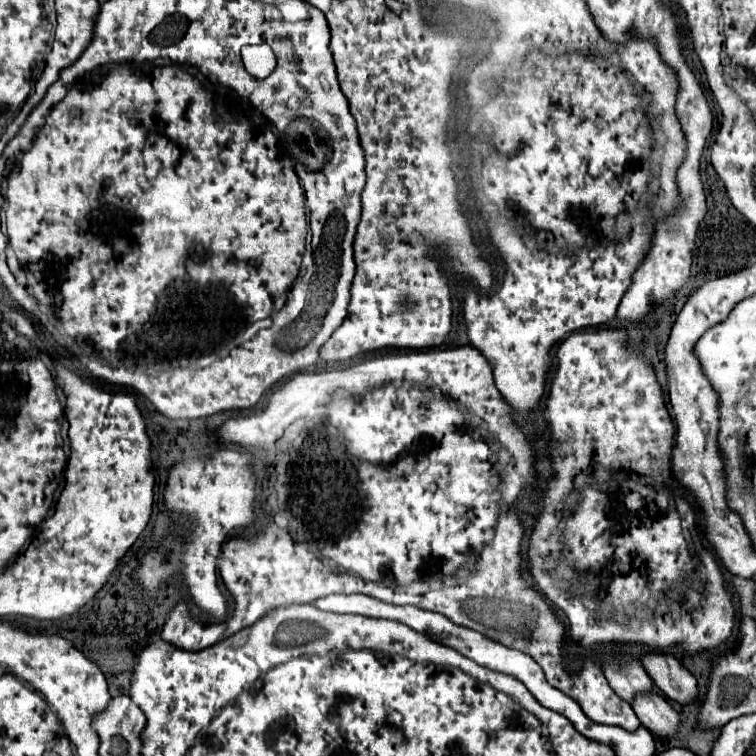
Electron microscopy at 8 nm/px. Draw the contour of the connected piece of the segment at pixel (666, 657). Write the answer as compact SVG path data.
M649 652L643 656L643 666L653 684L665 692L667 698L679 704L693 704L699 698L699 686L677 658L663 652Z

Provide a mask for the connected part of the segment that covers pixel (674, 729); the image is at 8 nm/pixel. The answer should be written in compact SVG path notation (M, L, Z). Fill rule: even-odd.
M639 694L633 702L633 710L641 724L659 738L671 738L679 732L681 714L659 694Z

